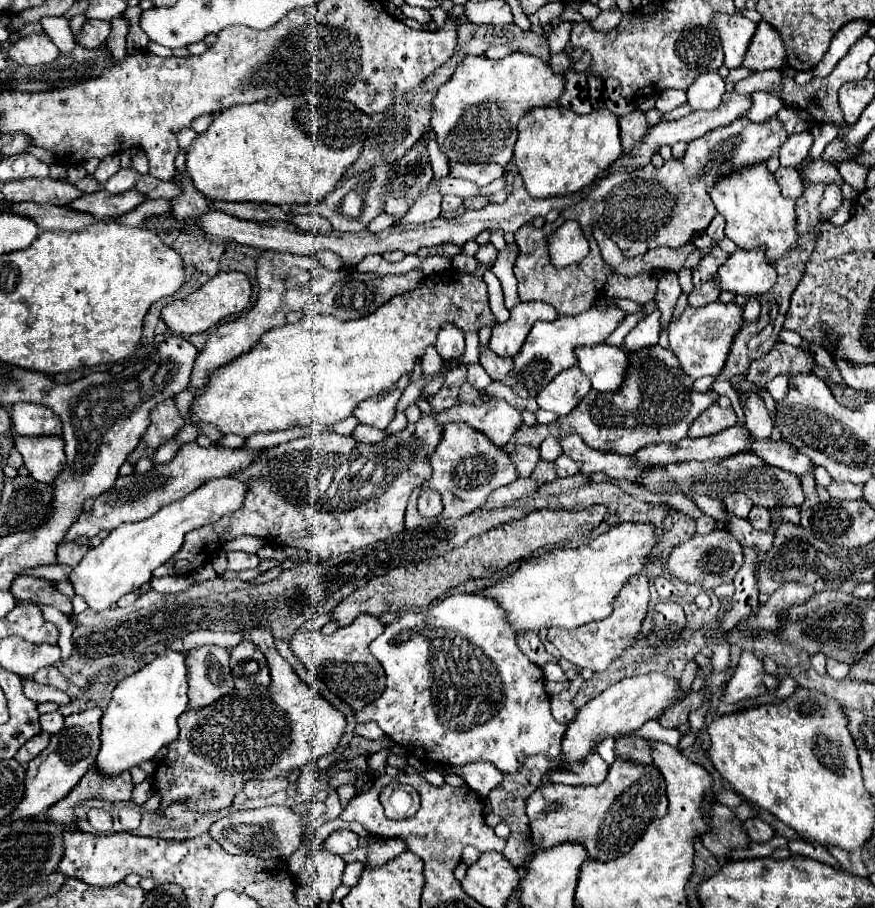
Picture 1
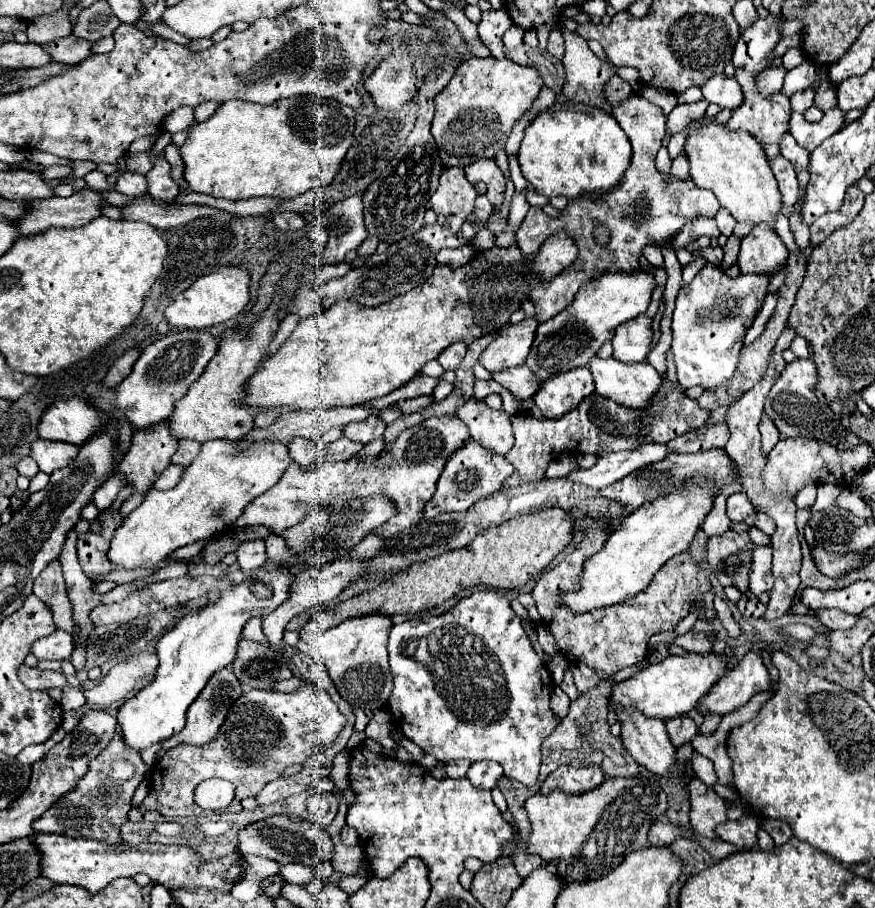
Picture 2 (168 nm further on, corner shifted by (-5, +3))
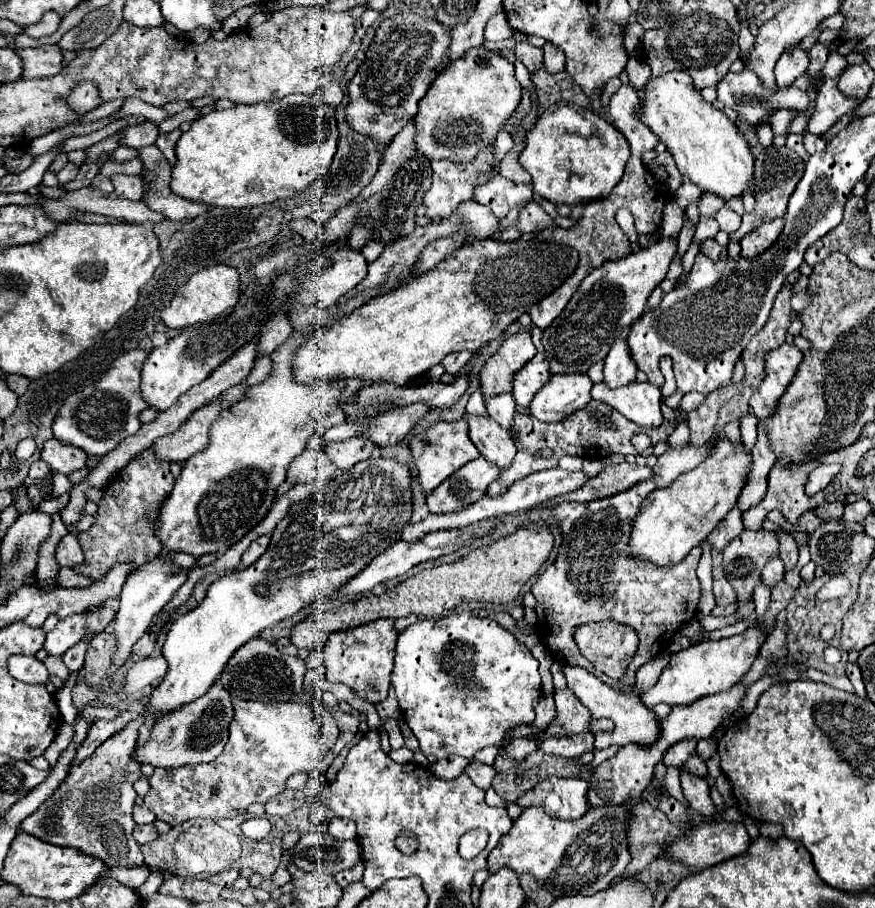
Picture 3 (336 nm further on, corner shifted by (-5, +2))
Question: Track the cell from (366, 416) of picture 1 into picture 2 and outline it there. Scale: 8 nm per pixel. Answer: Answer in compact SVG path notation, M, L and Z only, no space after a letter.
M370 414L368 418L364 420L358 420L358 422L350 422L346 428L344 428L344 436L348 438L356 438L358 442L370 442L374 438L380 438L386 430L386 422L378 416L378 414Z

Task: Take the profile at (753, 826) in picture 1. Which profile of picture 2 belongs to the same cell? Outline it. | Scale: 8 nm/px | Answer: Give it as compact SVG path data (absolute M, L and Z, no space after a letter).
M744 814L736 822L724 822L724 826L718 826L716 834L726 842L752 848L758 844L758 822L754 816Z

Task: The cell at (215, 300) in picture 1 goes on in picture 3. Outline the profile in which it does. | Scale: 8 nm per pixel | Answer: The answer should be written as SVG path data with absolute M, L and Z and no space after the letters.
M212 265L208 269L196 271L182 287L176 289L170 305L162 311L162 321L170 329L182 329L188 325L198 325L216 319L220 313L232 311L240 299L240 275L234 267Z

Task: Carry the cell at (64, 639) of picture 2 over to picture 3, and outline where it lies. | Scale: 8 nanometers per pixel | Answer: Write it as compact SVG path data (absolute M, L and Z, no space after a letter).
M98 607L96 611L74 613L68 619L58 621L58 625L46 635L44 649L48 655L64 655L72 645L80 643L88 633L102 633L110 627L116 611L110 607Z

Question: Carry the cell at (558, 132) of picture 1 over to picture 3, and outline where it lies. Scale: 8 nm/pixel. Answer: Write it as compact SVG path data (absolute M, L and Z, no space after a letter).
M552 105L526 135L526 149L520 155L520 165L532 175L534 193L542 199L550 203L584 205L602 199L616 187L628 159L628 141L598 113L586 109L578 111L570 105Z

